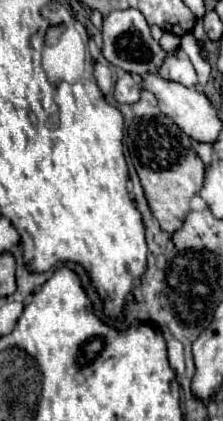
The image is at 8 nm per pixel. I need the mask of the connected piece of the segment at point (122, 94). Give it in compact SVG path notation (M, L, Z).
M125 74L117 80L115 86L115 100L119 104L135 104L139 100L139 84L133 80L131 74Z

